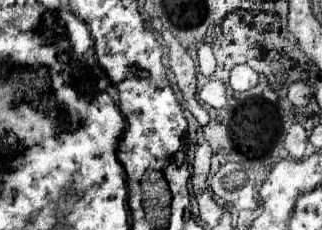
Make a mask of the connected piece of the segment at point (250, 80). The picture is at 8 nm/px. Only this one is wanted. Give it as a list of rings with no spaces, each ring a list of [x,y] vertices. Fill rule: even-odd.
[[[235,65],[231,69],[229,85],[233,91],[247,91],[257,85],[257,79],[259,79],[259,75],[249,65]]]

